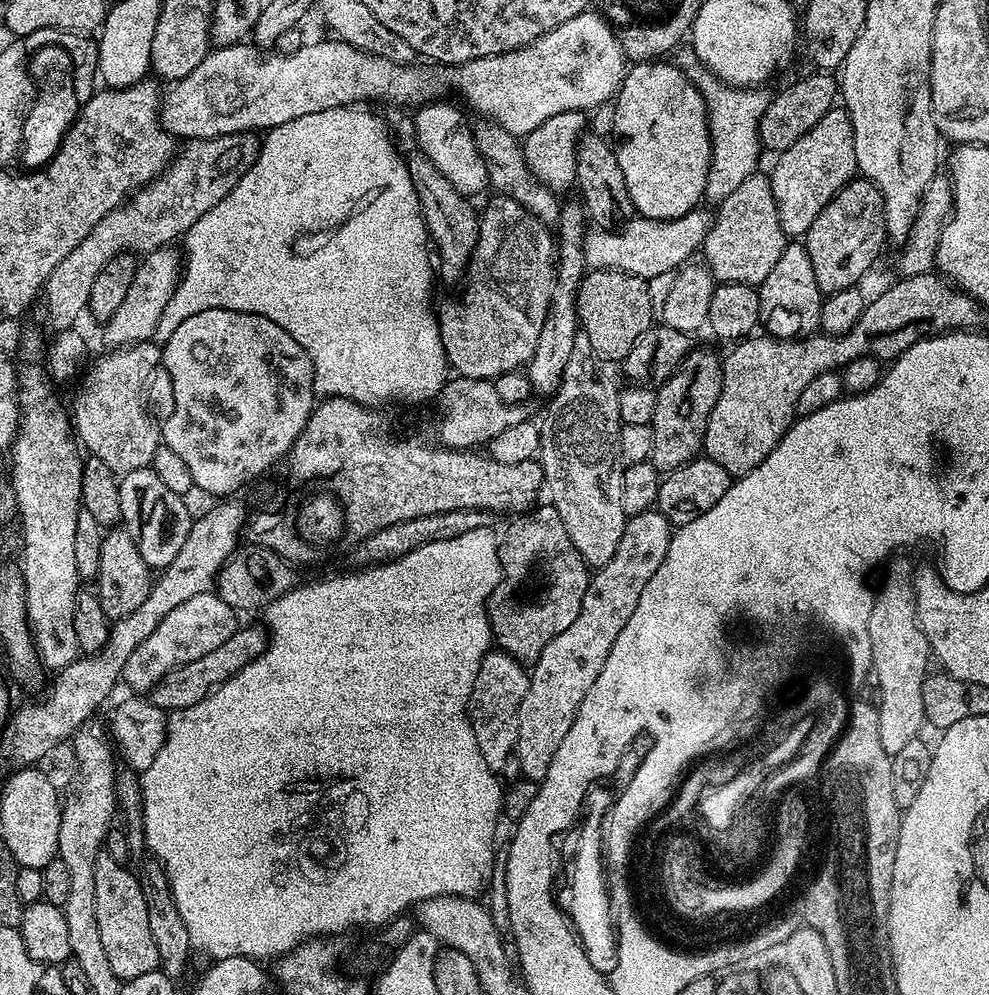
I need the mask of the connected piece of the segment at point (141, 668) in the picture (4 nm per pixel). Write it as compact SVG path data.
M215 591L203 592L182 602L182 606L174 606L174 610L170 610L170 614L166 614L162 622L154 626L150 636L134 650L134 654L126 658L123 683L128 683L136 691L133 693L151 693L153 686L166 678L170 670L186 666L186 662L194 662L194 658L202 658L202 654L210 654L210 650L222 646L222 642L226 642L226 638L236 632L236 616L238 617L237 609L222 602Z

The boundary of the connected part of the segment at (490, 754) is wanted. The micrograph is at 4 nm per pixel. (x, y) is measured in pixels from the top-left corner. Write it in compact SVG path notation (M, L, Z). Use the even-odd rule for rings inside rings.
M490 650L482 658L482 666L478 666L478 678L468 703L468 717L474 739L478 741L478 750L482 750L486 766L493 770L501 770L507 766L508 760L510 764L513 759L518 742L518 710L522 698L526 698L528 678L529 673L521 661L499 650Z

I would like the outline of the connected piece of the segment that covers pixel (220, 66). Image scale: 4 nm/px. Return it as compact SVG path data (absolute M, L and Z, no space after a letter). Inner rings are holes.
M327 38L328 40L320 40L317 44L304 44L301 48L296 48L293 52L288 52L285 56L268 56L272 54L265 54L259 47L253 46L248 42L241 42L239 44L231 44L230 46L226 46L225 48L217 48L213 47L206 58L202 58L202 62L198 62L198 66L195 70L190 70L190 74L186 74L186 78L182 78L181 80L175 81L171 85L172 88L167 89L166 95L163 97L161 106L160 106L160 127L167 130L169 134L174 137L179 138L184 142L191 142L193 140L209 140L210 138L214 138L215 136L225 136L226 134L238 134L239 132L255 132L257 134L263 133L265 130L269 128L273 128L274 126L282 126L282 122L290 122L294 118L302 118L302 114L318 114L318 110L334 110L335 108L346 108L349 106L359 105L361 102L359 100L385 100L385 105L388 106L409 106L408 104L416 104L415 106L424 106L429 102L435 101L437 99L436 96L440 92L440 76L435 72L437 69L435 67L432 68L420 68L421 66L417 66L416 64L395 64L394 62L390 62L386 58L377 58L376 56L370 55L369 52L363 52L362 50L358 50L354 46L350 46L349 44L343 44L342 41L337 40L335 38Z

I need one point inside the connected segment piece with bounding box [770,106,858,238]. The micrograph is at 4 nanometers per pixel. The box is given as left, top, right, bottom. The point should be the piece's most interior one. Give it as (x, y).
(822, 162)

